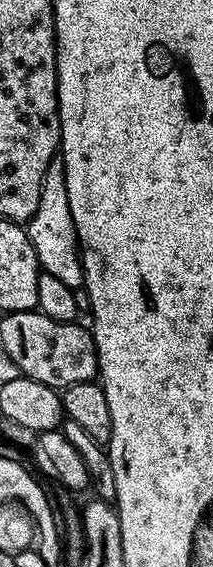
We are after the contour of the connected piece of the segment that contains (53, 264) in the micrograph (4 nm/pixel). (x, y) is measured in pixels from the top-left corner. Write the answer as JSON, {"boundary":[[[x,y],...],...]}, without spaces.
{"boundary":[[[55,158],[48,166],[46,180],[40,190],[40,206],[36,206],[36,214],[28,222],[30,241],[38,255],[41,271],[60,278],[64,286],[75,290],[84,284],[82,275],[82,253],[76,234],[76,226],[72,222],[72,210],[68,210],[68,186],[61,159]]]}

